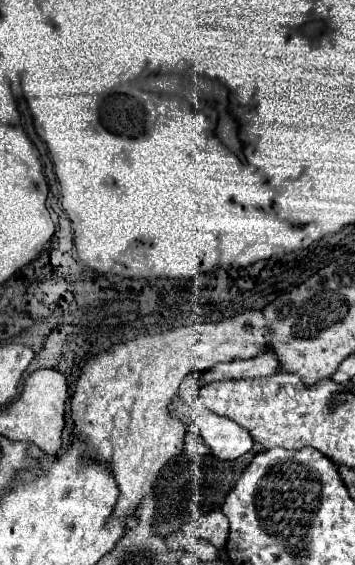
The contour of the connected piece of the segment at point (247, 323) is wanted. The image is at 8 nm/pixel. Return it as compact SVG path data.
M251 309L241 315L215 321L215 323L193 323L193 325L181 325L181 327L163 331L159 335L141 335L127 343L113 345L111 349L97 353L91 361L85 363L79 375L77 387L75 387L71 415L75 421L75 433L87 439L87 455L97 457L99 461L111 465L111 471L121 491L113 517L131 517L137 511L141 499L153 489L153 481L157 479L163 465L171 457L181 453L183 437L185 437L185 423L169 413L169 405L171 405L171 399L177 395L177 389L183 377L191 373L209 371L217 363L223 363L223 361L257 357L259 353L267 349L269 339L271 339L269 333L271 331L265 325L263 313Z

